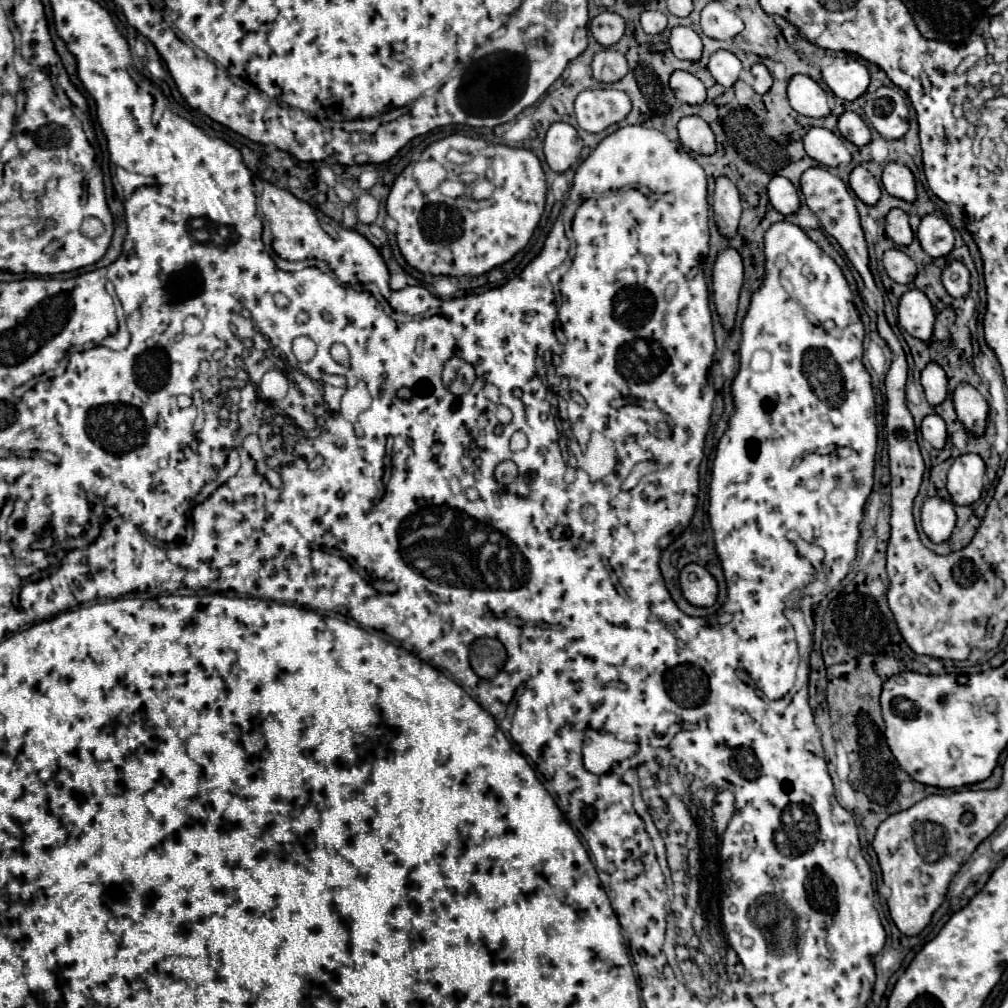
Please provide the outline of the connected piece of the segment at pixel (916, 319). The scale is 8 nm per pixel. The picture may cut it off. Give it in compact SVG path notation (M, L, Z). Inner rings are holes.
M907 290L899 300L899 324L913 338L929 340L933 334L933 306L921 290Z

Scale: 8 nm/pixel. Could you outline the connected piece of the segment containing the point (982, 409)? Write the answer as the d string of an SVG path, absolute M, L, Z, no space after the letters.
M959 384L953 392L953 404L963 426L973 434L983 434L987 422L987 400L979 390L969 384Z

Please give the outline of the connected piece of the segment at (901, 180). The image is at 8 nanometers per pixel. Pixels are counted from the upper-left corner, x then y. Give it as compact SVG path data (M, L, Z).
M895 162L887 164L883 170L881 182L891 196L907 200L907 202L915 200L915 180L913 180L913 174L907 166L901 166Z

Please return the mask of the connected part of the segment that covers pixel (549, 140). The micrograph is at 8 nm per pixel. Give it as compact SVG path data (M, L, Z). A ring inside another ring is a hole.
M565 122L551 124L543 140L543 154L551 170L555 172L569 170L571 164L579 158L581 150L583 150L583 142L571 124Z

